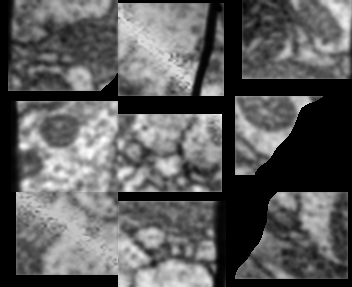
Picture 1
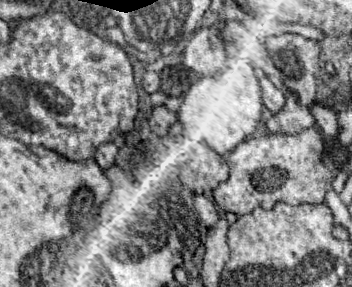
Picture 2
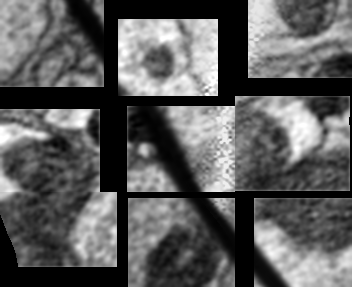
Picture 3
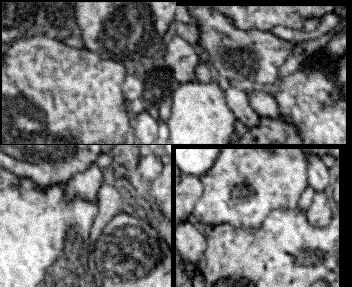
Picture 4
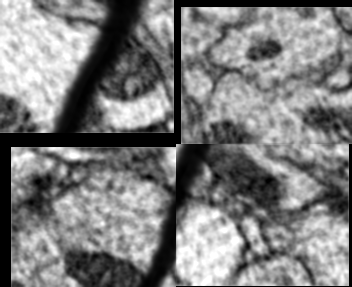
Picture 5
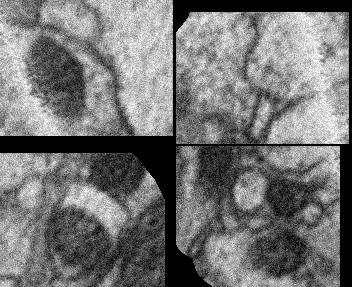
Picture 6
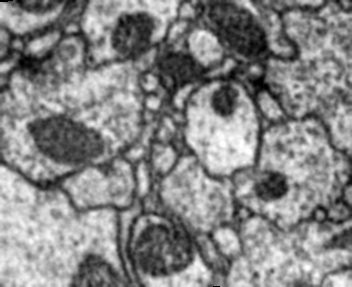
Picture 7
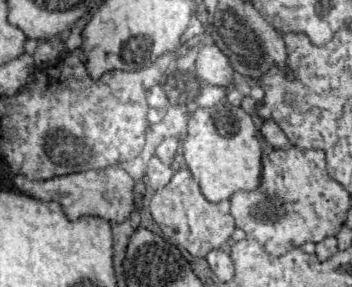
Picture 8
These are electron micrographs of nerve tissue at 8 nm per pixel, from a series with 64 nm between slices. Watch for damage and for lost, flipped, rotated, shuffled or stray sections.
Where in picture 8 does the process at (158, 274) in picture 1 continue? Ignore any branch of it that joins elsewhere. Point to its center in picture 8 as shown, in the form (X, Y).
(223, 152)

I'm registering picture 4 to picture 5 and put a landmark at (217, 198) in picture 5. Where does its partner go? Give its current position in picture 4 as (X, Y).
(204, 80)

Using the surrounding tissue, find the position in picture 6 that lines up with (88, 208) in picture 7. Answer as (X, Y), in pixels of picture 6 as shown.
(99, 14)

